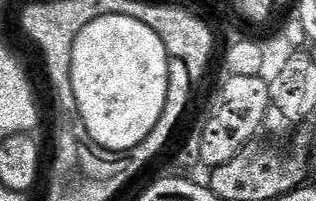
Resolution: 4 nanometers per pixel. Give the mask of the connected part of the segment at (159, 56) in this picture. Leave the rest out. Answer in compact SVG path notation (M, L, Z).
M101 16L93 20L93 24L85 24L73 44L71 83L90 141L101 148L128 150L139 146L141 140L153 132L153 124L157 124L165 109L169 92L169 55L165 44L161 44L161 36L157 36L153 28L145 28L141 20L129 16Z

